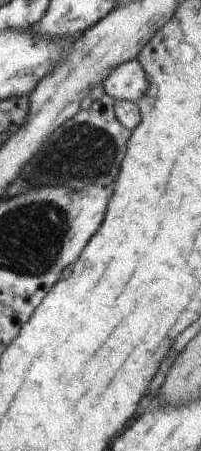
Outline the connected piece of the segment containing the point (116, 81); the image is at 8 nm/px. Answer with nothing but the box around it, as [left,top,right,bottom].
[104,59,147,101]

